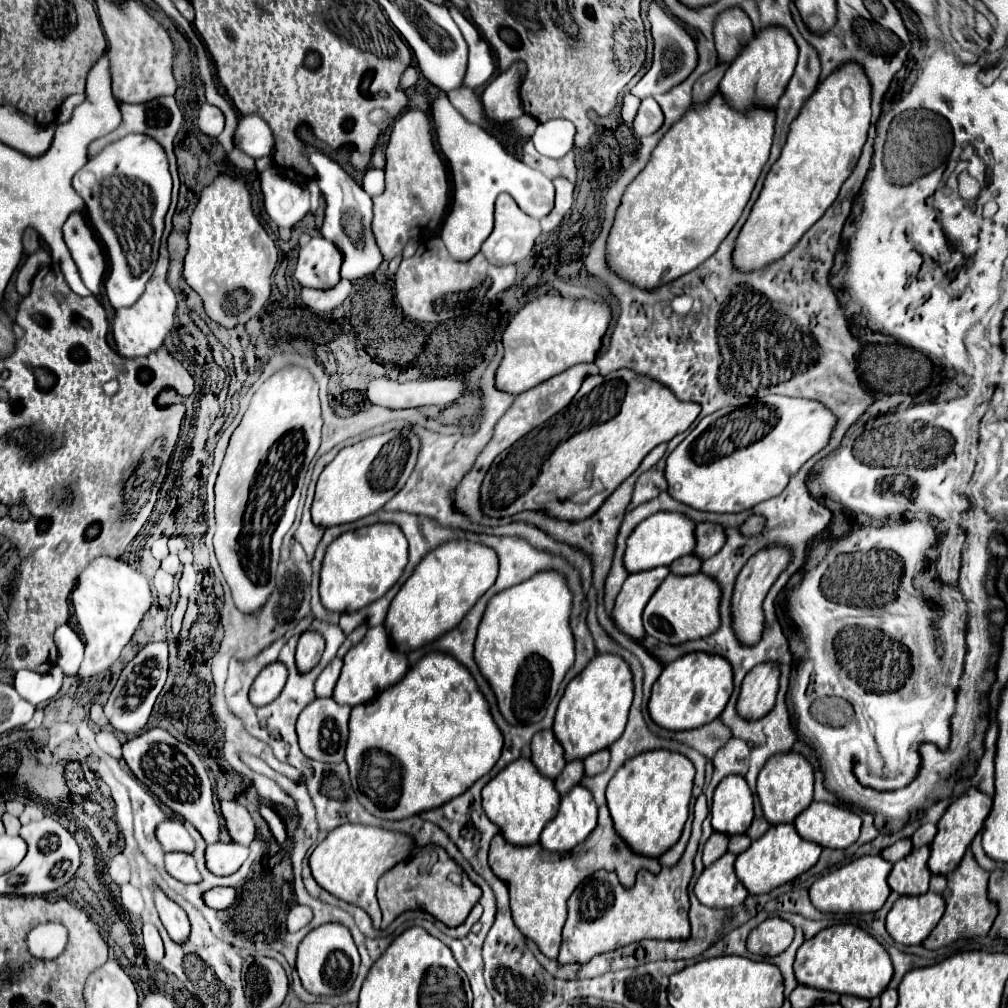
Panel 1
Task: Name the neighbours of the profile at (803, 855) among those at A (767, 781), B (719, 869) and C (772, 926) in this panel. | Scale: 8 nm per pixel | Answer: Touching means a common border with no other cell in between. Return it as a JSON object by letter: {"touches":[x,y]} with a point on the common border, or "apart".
{"A":{"touches":[781,823]},"B":{"touches":[739,878]},"C":"apart"}

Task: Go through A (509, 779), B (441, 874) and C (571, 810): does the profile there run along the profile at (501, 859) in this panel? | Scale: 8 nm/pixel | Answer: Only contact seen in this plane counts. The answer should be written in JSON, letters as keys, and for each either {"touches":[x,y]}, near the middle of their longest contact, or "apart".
{"A":{"touches":[513,843]},"B":"apart","C":{"touches":[553,850]}}

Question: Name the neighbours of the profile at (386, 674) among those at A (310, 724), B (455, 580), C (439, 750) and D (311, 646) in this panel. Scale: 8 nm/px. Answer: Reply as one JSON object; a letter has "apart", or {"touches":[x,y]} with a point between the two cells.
{"A":{"touches":[340,702]},"B":{"touches":[392,640]},"C":{"touches":[382,690]},"D":"apart"}

